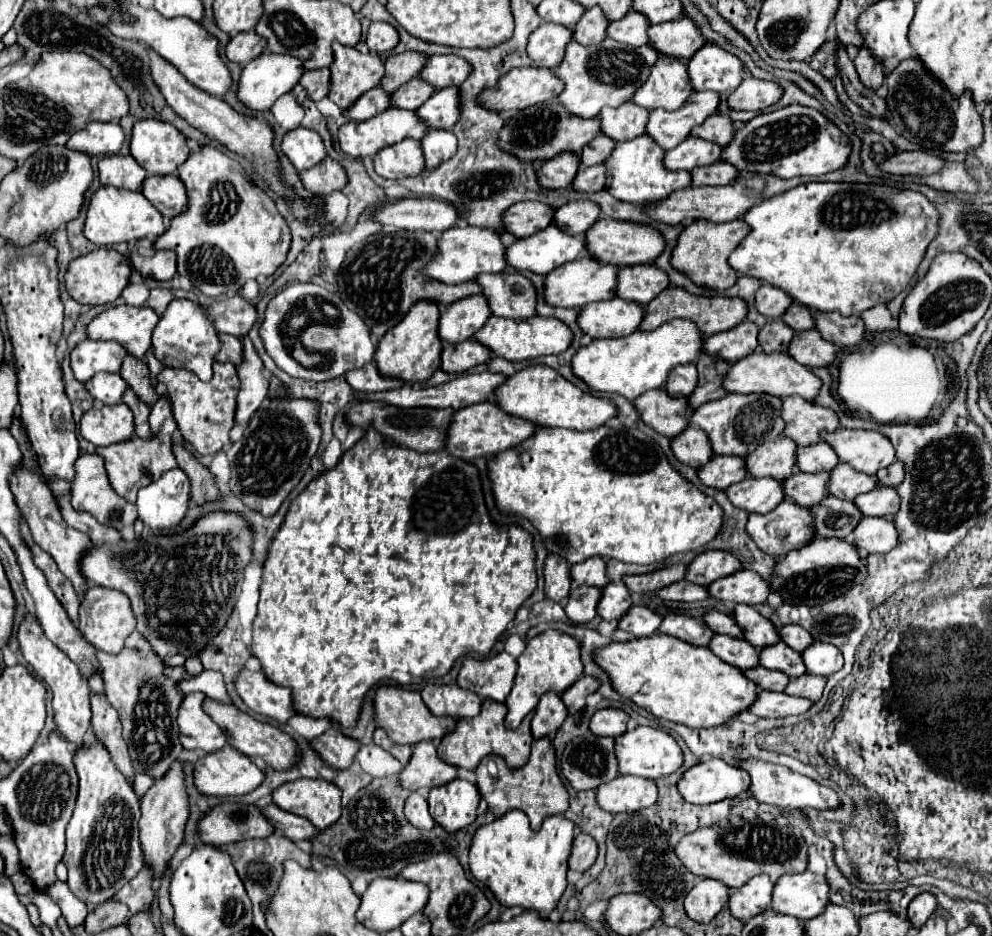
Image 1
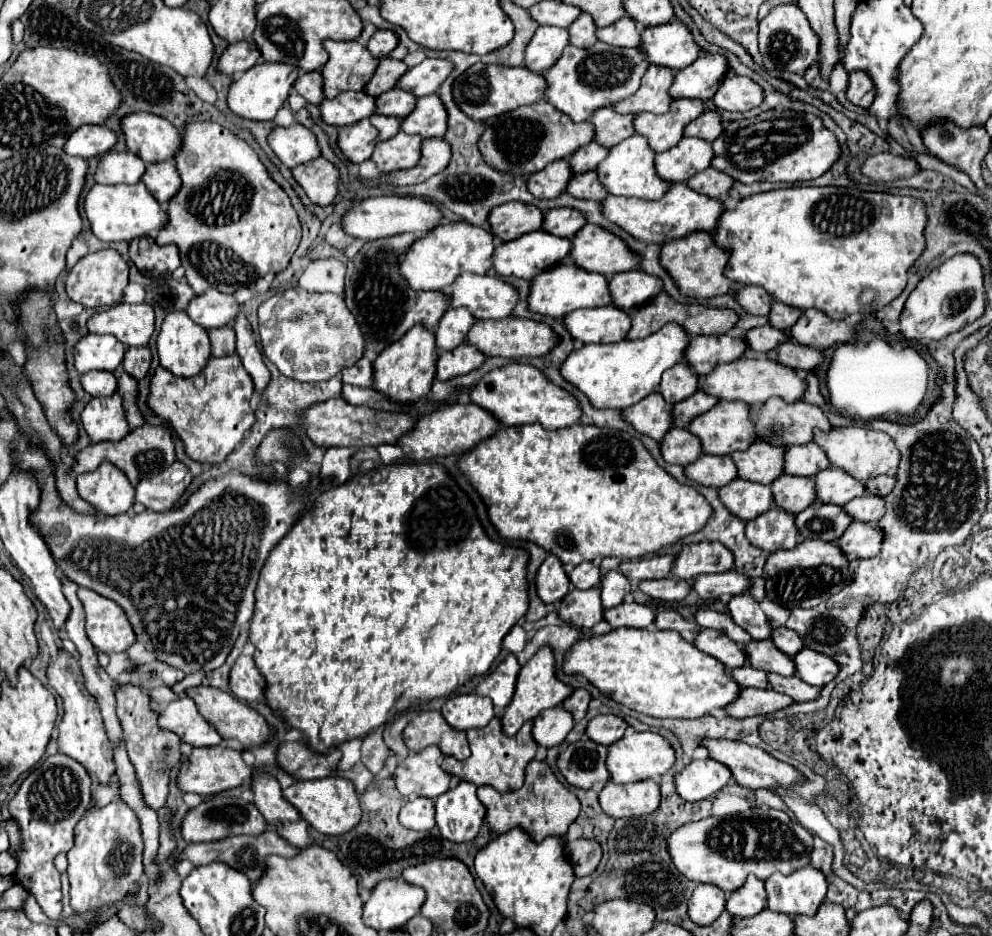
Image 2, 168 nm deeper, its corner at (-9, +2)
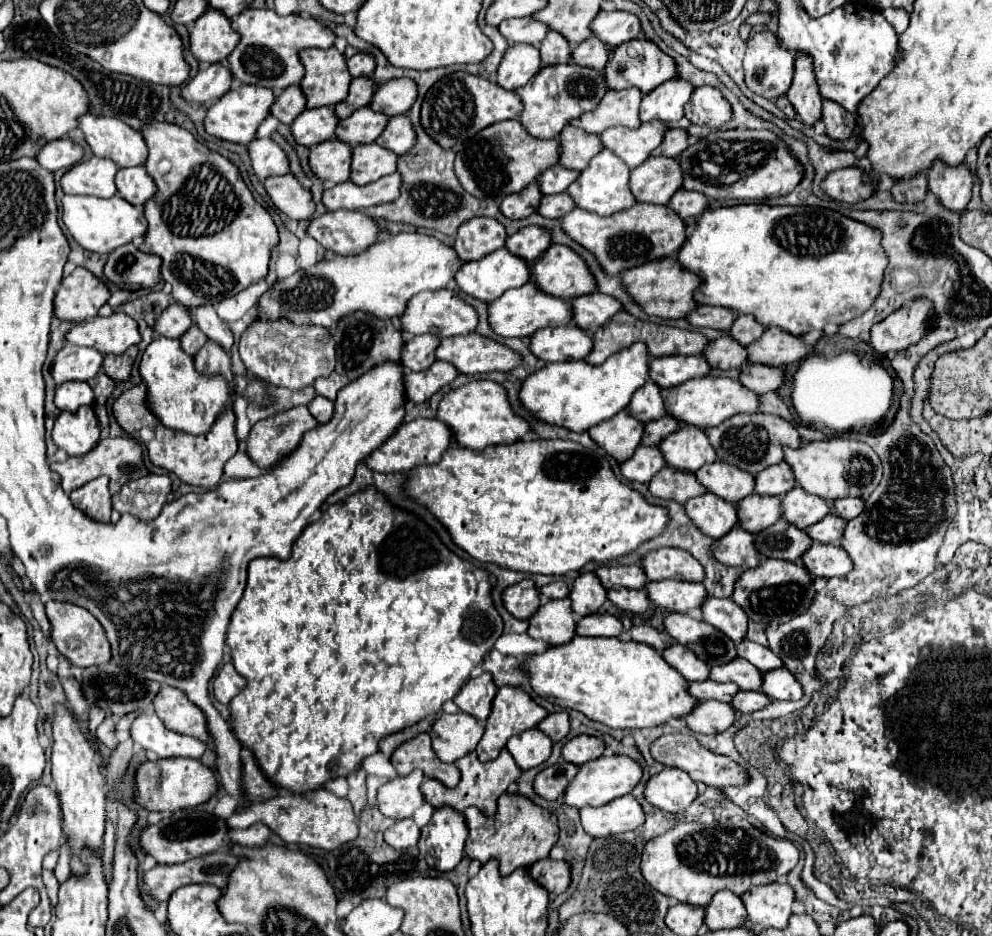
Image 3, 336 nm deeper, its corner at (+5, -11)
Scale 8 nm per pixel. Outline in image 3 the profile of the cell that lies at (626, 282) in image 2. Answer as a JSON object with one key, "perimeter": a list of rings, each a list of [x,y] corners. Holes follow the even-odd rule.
{"perimeter":[[[592,292],[572,300],[572,320],[588,334],[596,332],[602,324],[606,324],[606,320],[610,320],[620,310],[622,306],[618,300],[600,292]]]}

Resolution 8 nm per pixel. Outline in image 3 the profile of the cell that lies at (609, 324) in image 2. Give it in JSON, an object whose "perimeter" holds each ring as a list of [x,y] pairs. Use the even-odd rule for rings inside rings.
{"perimeter":[[[562,326],[562,328],[544,328],[534,332],[530,338],[530,352],[542,362],[570,362],[582,360],[590,354],[592,336],[580,328]]]}

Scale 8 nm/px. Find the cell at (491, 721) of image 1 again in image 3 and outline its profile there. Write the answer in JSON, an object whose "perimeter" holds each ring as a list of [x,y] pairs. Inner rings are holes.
{"perimeter":[[[502,750],[496,760],[486,762],[486,764],[482,764],[482,762],[476,758],[476,752],[470,752],[470,754],[466,754],[466,758],[456,760],[456,766],[458,766],[458,770],[460,770],[460,774],[462,774],[462,778],[460,778],[460,782],[458,782],[456,788],[444,788],[442,782],[430,780],[430,778],[426,778],[426,780],[422,782],[424,800],[426,800],[432,808],[450,806],[450,808],[462,812],[462,810],[468,808],[468,806],[476,806],[484,816],[494,816],[498,798],[506,792],[508,784],[510,784],[510,782],[516,782],[516,780],[520,778],[520,774],[522,774],[522,770],[514,764],[514,758],[510,758],[510,752],[506,752],[506,750]]]}

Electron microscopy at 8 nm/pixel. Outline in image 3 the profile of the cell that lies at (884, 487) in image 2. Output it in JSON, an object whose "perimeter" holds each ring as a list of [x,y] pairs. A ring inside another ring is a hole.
{"perimeter":[[[840,498],[832,502],[832,514],[840,516],[842,520],[852,520],[858,516],[864,508],[864,502],[860,498]]]}

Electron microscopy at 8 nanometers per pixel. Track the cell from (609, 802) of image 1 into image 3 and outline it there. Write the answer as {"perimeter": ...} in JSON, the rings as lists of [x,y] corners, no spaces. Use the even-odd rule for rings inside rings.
{"perimeter":[[[626,794],[604,806],[582,808],[580,820],[592,838],[602,838],[640,828],[644,824],[644,810],[632,794]]]}

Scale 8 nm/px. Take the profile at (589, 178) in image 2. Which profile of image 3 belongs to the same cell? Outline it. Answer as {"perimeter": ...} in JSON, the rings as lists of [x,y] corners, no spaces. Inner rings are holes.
{"perimeter":[[[560,192],[552,196],[542,196],[538,214],[546,218],[562,218],[566,212],[570,212],[570,208],[574,208],[574,200],[566,192]]]}

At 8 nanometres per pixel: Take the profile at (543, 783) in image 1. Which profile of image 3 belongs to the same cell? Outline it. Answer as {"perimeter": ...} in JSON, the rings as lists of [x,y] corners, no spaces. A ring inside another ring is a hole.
{"perimeter":[[[500,796],[498,810],[492,818],[478,812],[478,808],[466,808],[462,814],[470,828],[470,836],[466,840],[468,858],[480,860],[480,864],[498,860],[502,876],[512,874],[516,868],[528,868],[530,864],[548,858],[550,848],[558,840],[558,824],[554,820],[554,814],[522,796]]]}

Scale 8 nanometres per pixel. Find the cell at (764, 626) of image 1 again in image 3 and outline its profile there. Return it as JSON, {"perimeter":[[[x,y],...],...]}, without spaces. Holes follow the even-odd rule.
{"perimeter":[[[708,596],[704,600],[704,604],[700,606],[704,622],[712,624],[714,628],[722,630],[726,636],[730,636],[734,642],[744,640],[746,636],[746,626],[748,626],[748,618],[742,612],[742,608],[738,608],[738,604],[730,598],[712,598]]]}

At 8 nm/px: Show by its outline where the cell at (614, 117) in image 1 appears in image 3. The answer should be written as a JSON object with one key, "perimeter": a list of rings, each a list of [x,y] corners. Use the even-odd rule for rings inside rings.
{"perimeter":[[[566,126],[562,128],[560,136],[558,136],[558,144],[560,144],[560,162],[564,168],[572,168],[572,170],[584,170],[590,162],[592,156],[598,154],[598,150],[602,150],[600,138],[596,134],[588,134],[582,132],[574,126]]]}

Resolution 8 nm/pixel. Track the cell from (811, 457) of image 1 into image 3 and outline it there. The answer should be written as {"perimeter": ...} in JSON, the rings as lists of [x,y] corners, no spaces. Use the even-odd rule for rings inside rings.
{"perimeter":[[[786,462],[762,470],[754,480],[754,492],[760,496],[784,496],[790,488],[794,488],[794,474]]]}

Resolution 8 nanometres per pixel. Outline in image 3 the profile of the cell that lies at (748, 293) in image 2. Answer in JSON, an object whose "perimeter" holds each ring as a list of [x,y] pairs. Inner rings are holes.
{"perimeter":[[[696,306],[694,312],[690,312],[686,316],[686,320],[688,320],[688,324],[698,326],[698,328],[714,328],[714,330],[726,332],[734,322],[734,314],[728,312],[728,308]]]}

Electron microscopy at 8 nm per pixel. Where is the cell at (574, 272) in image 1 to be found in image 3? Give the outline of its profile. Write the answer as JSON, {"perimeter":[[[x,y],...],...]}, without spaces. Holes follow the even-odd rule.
{"perimeter":[[[528,282],[516,290],[508,290],[502,298],[488,304],[488,324],[498,336],[524,338],[524,336],[532,336],[540,328],[560,328],[570,324],[570,304],[546,296],[532,282]]]}

